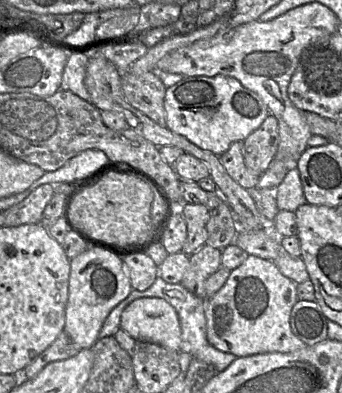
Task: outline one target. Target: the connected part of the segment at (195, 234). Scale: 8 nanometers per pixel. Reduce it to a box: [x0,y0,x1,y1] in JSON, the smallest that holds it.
[177,203,211,256]

